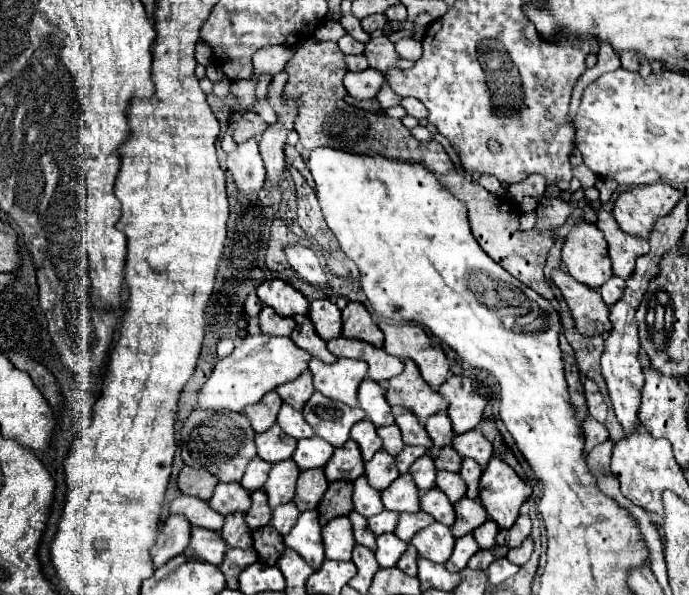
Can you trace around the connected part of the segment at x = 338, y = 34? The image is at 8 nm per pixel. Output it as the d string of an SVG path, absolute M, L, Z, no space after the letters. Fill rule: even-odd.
M327 21L315 32L315 37L321 41L337 42L345 34L346 32L340 22Z

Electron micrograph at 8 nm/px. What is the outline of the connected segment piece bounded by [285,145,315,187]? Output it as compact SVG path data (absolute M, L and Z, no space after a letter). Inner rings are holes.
M287 145L287 147L285 147L285 161L287 161L287 165L292 165L298 171L301 171L301 173L303 173L303 177L305 177L305 179L311 183L311 187L315 185L315 183L313 183L313 179L311 179L309 169L307 169L302 156L299 155L299 151L297 151L295 147L291 147L291 145Z

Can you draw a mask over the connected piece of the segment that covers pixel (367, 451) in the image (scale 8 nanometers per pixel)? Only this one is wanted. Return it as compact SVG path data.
M363 419L363 421L359 421L359 423L353 425L351 439L357 441L357 445L359 445L361 455L363 455L365 461L369 461L381 449L381 439L377 437L373 423L369 423L367 419Z

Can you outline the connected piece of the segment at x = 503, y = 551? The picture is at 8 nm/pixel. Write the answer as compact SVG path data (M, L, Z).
M491 547L491 549L479 549L471 559L469 559L469 567L471 569L487 569L495 559L505 557L509 551L509 547Z

